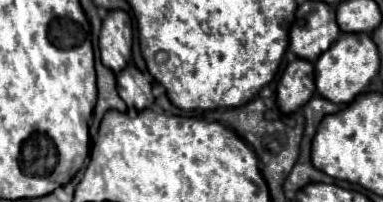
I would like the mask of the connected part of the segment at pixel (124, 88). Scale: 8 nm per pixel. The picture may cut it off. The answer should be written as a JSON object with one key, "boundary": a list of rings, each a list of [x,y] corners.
{"boundary":[[[133,64],[117,76],[119,96],[127,106],[133,106],[137,110],[145,110],[153,104],[152,87],[152,77],[139,72]]]}

